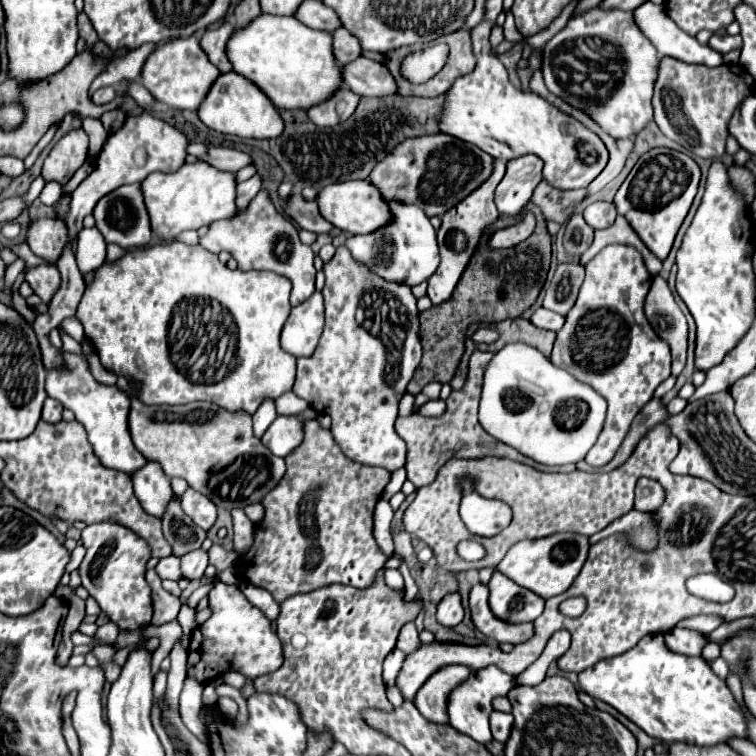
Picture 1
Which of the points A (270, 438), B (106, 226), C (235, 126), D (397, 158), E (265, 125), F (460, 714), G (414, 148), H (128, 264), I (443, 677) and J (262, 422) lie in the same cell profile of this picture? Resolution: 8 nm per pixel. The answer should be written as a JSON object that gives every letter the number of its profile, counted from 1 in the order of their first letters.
{"A":1,"B":2,"C":3,"D":4,"E":3,"F":5,"G":4,"H":6,"I":7,"J":8}

